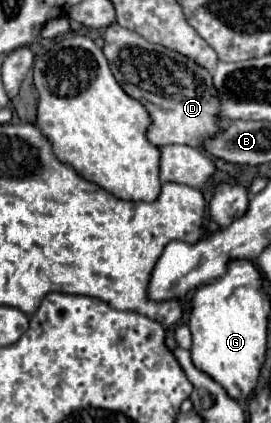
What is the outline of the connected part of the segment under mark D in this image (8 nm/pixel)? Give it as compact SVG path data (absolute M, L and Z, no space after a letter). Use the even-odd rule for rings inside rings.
M117 23L105 29L103 39L103 53L117 83L129 97L141 101L151 117L147 139L153 145L163 147L179 143L197 147L197 139L213 131L213 123L217 123L217 91L213 91L209 71L197 67L191 59L185 59L185 55L163 45L153 45L135 31L129 31Z

